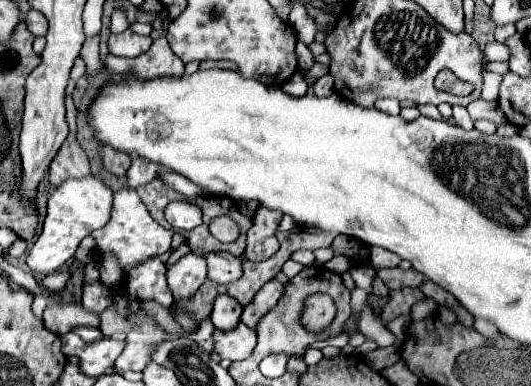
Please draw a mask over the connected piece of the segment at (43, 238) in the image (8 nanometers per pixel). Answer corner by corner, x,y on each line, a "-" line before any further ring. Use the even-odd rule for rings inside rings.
90,175
84,179
68,179
64,181
48,199
48,215
42,225
42,233
32,245
28,253
28,267
32,271
56,271
60,269
68,259
74,257
80,241
90,235
94,229
104,227
110,219
112,209
112,191
110,187

